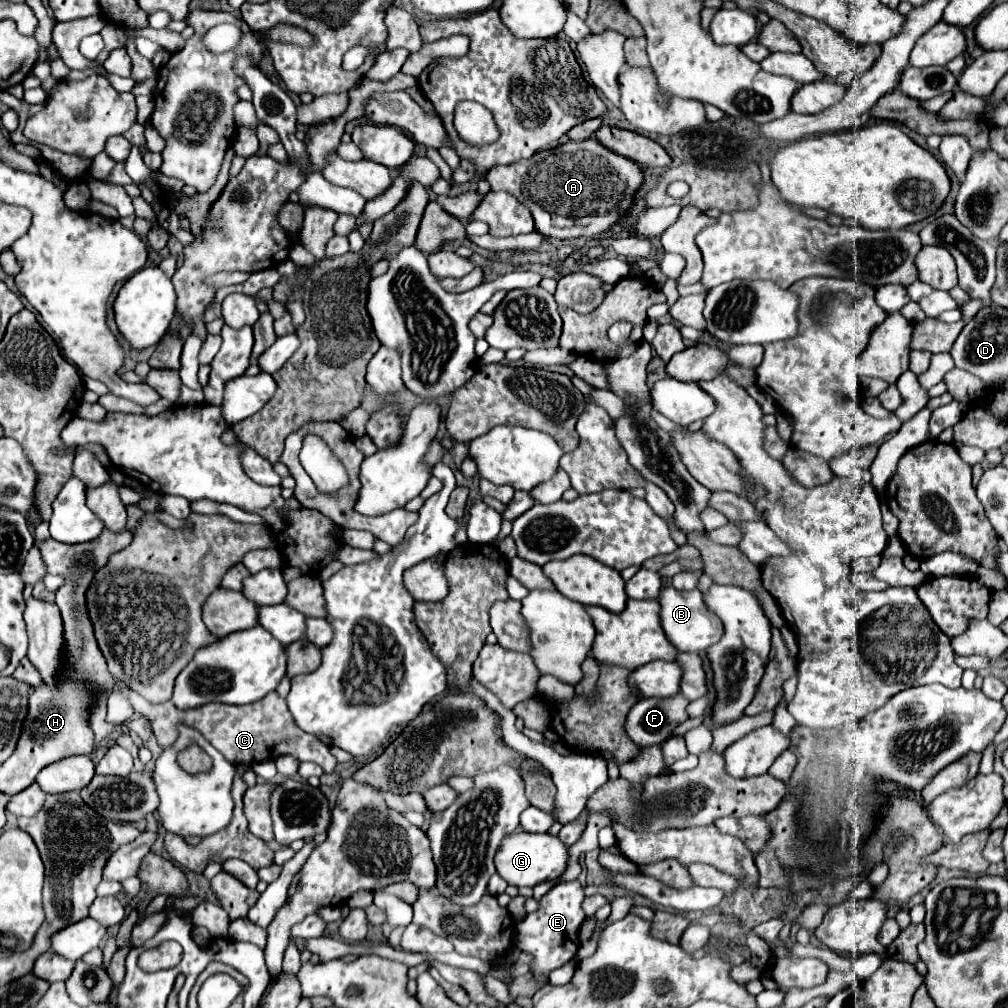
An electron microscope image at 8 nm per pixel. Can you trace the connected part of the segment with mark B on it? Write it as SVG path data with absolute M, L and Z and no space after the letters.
M671 588L661 590L659 594L659 604L661 604L661 626L669 638L669 642L679 650L679 652L705 652L709 646L717 644L723 636L723 624L721 620L705 608L703 602L703 592L691 590L691 592L681 592Z

